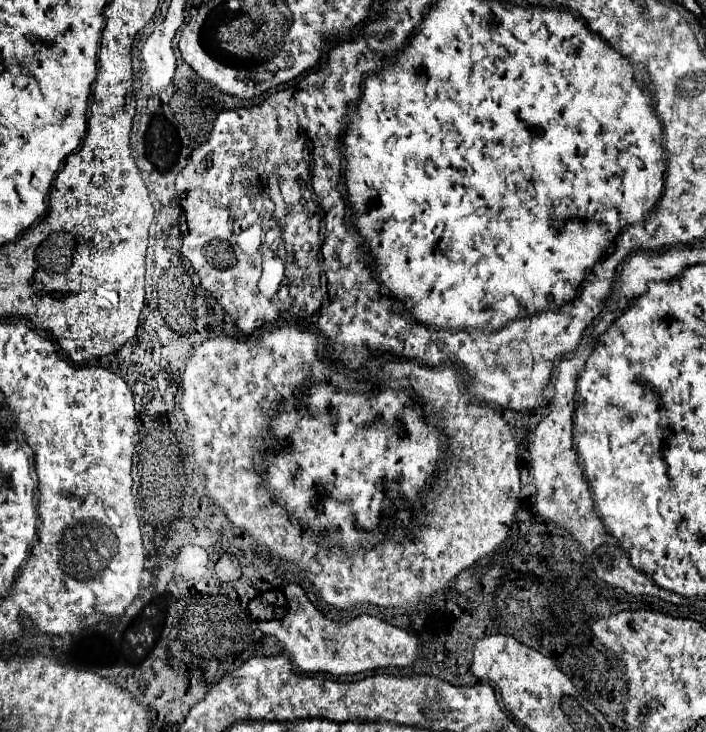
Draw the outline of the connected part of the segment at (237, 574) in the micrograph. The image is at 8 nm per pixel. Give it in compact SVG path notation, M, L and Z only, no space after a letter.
M224 554L218 562L216 562L216 576L220 582L233 582L238 580L242 575L240 564L234 556Z

